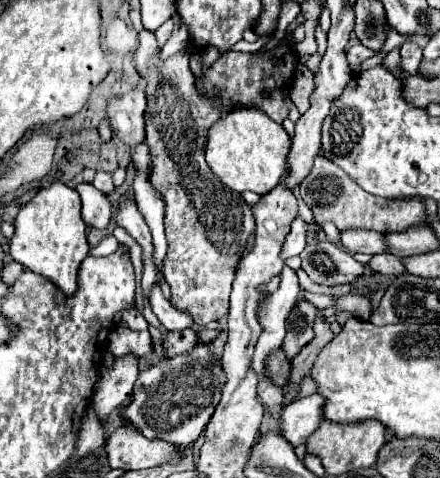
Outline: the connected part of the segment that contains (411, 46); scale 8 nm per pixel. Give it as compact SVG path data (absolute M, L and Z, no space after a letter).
M406 41L400 49L400 63L402 63L402 69L408 71L410 75L418 73L418 63L420 63L420 57L422 57L422 47L416 45L414 41Z

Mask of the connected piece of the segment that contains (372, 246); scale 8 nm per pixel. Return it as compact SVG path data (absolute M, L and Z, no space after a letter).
M346 229L340 231L340 243L350 249L350 253L386 253L384 235L378 231L366 231L366 229Z

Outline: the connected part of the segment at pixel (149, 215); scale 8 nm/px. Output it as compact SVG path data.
M136 169L134 183L132 183L136 205L140 215L150 227L154 245L156 245L156 265L158 265L158 279L162 279L162 259L166 255L166 237L164 237L164 199L162 195L152 187L146 173Z

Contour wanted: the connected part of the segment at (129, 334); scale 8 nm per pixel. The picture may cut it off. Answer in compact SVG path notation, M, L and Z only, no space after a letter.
M114 327L108 335L108 349L114 357L148 355L152 353L152 337L148 331L132 331L128 327Z

